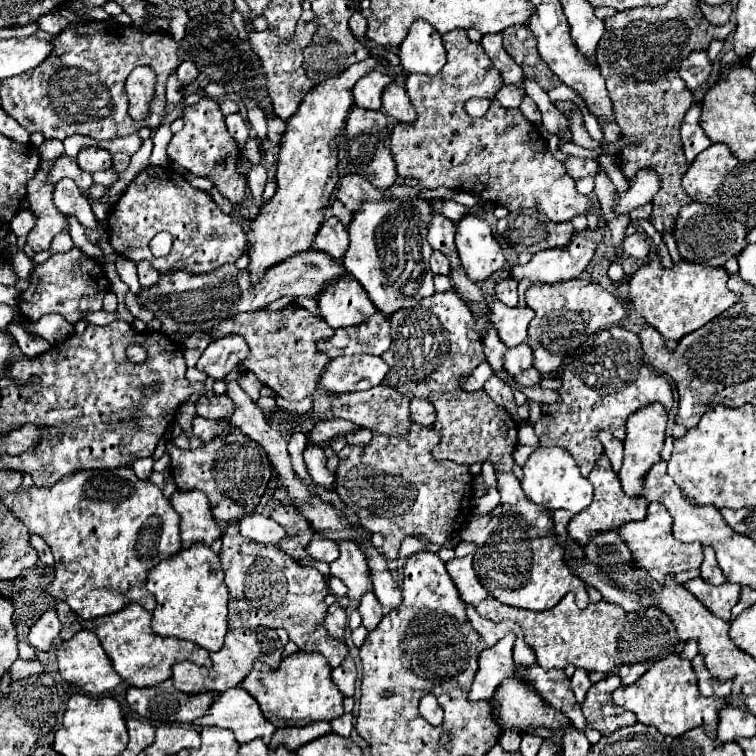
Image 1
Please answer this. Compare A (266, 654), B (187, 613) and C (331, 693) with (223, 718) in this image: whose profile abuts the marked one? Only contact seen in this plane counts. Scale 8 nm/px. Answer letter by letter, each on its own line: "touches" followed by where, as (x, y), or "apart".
A: touches (227, 689)
B: apart
C: touches (258, 705)

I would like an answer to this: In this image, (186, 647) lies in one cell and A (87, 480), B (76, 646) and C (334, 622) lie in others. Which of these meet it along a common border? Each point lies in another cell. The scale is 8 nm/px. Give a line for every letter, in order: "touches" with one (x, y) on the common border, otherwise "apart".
A: touches (117, 611)
B: touches (104, 651)
C: apart

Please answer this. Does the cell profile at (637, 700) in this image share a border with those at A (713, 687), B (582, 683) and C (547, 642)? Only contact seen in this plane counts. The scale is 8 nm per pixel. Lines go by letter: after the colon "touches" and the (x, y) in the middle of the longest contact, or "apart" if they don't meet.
A: touches (697, 685)
B: apart
C: touches (648, 668)

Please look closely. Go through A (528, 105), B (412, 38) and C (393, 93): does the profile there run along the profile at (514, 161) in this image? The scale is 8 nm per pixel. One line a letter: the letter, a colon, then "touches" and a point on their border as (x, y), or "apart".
A: touches (527, 119)
B: touches (442, 66)
C: touches (412, 105)

